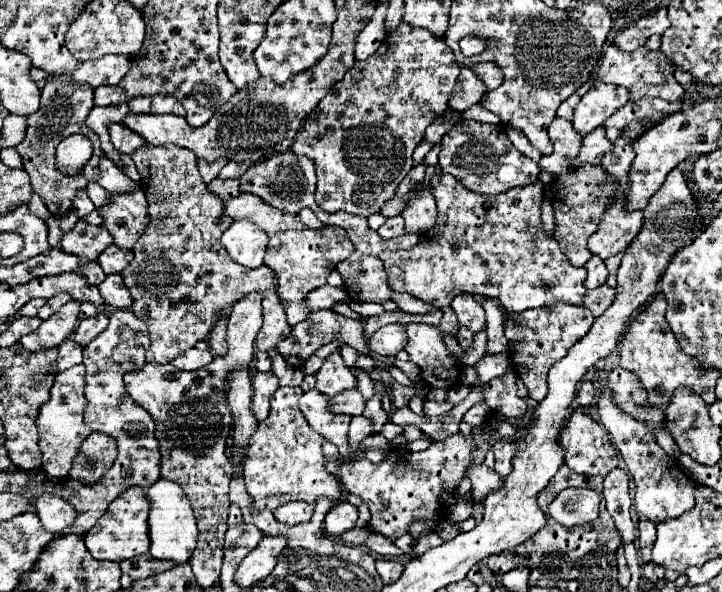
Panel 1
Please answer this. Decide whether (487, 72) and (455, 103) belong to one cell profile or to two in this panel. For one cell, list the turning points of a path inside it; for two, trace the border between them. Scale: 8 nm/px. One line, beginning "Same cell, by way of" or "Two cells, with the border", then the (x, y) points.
Two cells, with the border (471, 65), (471, 68), (477, 74), (477, 77), (479, 77), (479, 79), (481, 79), (481, 81), (485, 83), (488, 92)

